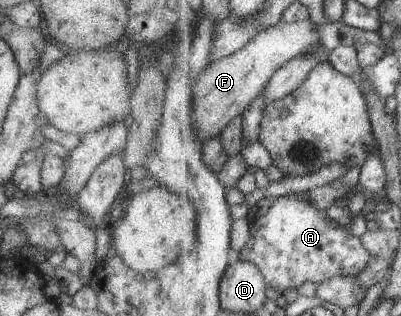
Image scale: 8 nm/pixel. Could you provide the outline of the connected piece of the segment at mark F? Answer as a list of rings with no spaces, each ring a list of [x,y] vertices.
[[[280,20],[274,27],[268,27],[256,35],[240,51],[210,63],[207,69],[196,79],[195,85],[195,118],[198,131],[203,141],[220,136],[225,127],[248,109],[248,105],[264,91],[268,82],[278,69],[290,59],[320,47],[320,33],[312,21],[286,23]]]

